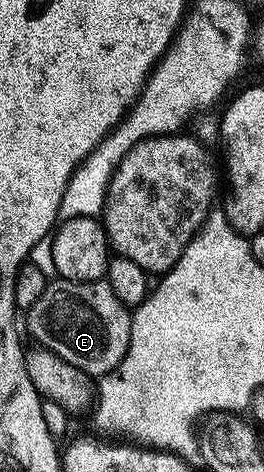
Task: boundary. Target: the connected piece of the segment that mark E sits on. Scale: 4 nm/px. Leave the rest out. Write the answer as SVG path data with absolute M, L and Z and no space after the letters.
M68 279L48 282L41 301L25 315L40 344L92 377L110 376L118 368L129 349L131 317L132 312L105 281L70 283Z

